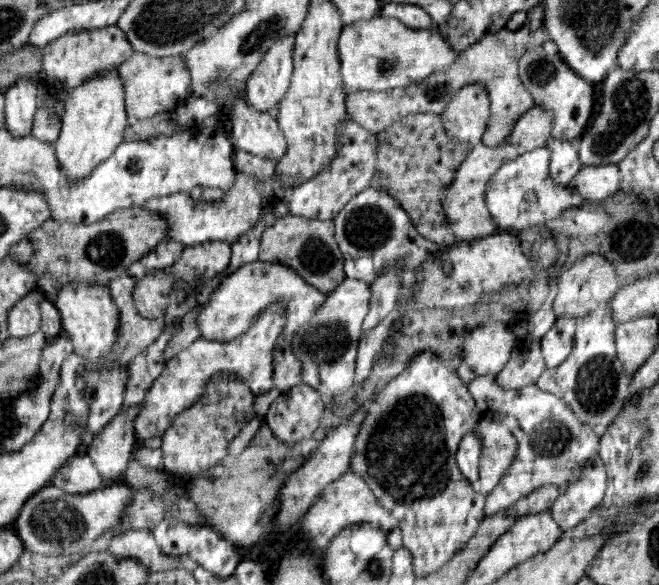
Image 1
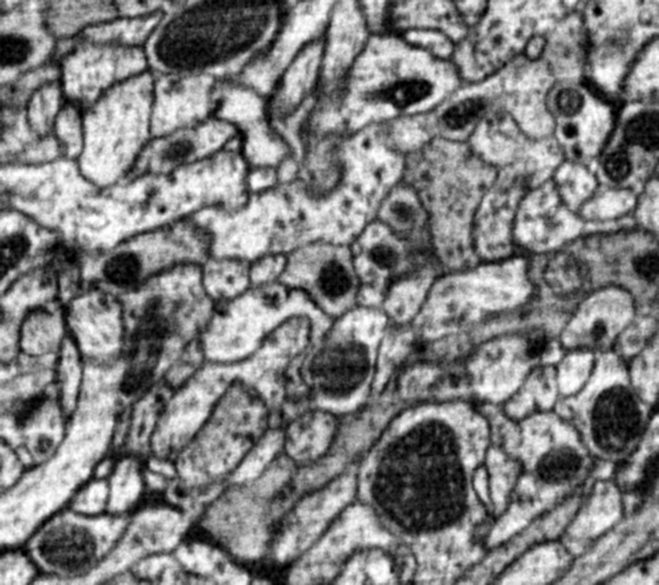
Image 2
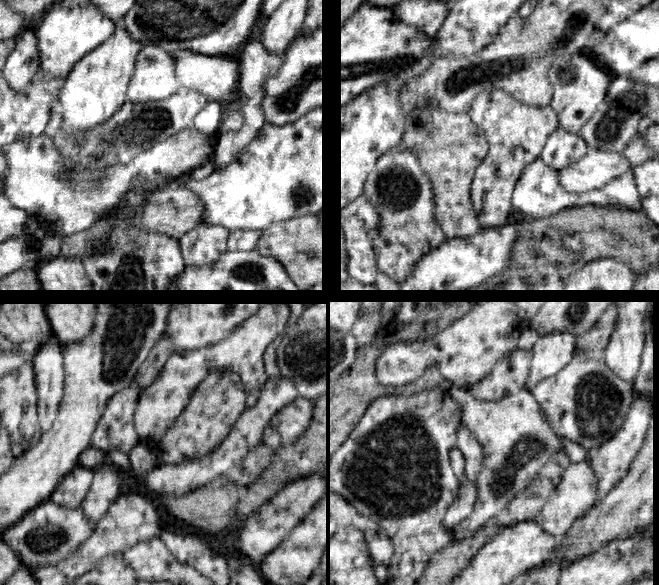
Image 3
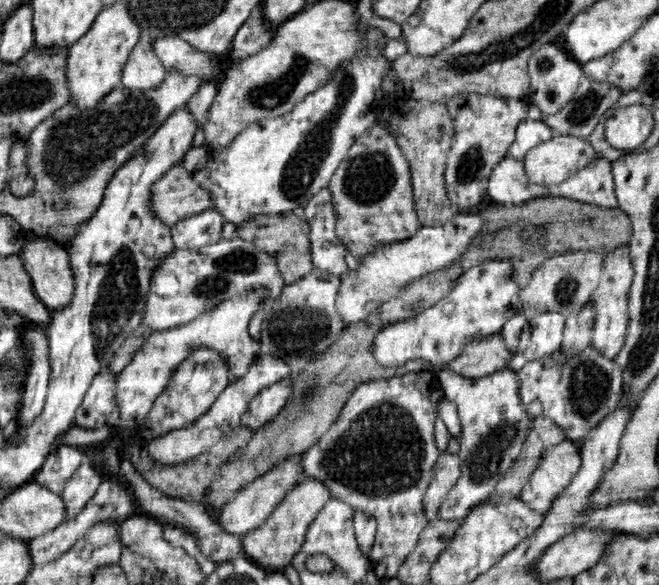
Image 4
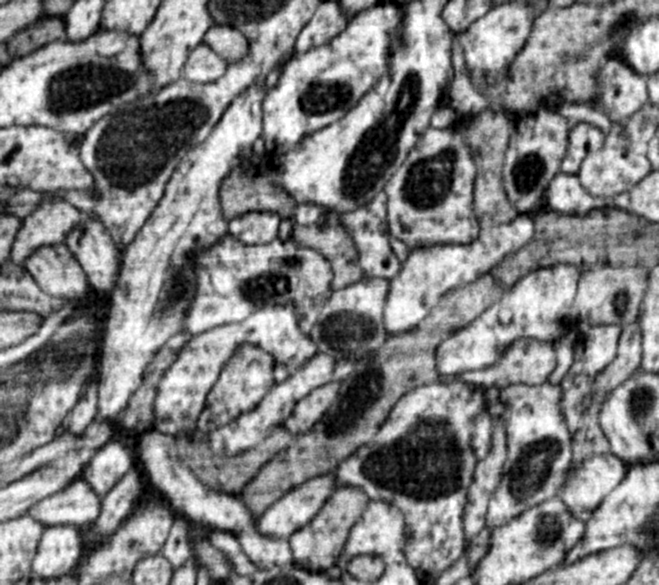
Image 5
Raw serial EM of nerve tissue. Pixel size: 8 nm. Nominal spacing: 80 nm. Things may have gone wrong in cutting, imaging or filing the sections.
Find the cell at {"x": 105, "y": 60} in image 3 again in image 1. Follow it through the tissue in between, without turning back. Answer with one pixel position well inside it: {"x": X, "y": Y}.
{"x": 93, "y": 121}

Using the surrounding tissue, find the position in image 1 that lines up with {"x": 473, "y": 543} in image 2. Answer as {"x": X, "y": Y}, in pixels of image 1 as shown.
{"x": 459, "y": 517}

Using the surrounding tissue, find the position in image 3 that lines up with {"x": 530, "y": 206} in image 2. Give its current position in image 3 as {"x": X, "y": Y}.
{"x": 523, "y": 176}

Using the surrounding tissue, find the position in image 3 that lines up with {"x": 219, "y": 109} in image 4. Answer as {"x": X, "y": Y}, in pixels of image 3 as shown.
{"x": 229, "y": 118}

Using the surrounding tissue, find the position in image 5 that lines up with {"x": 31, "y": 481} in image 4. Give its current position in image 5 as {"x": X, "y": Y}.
{"x": 79, "y": 475}

